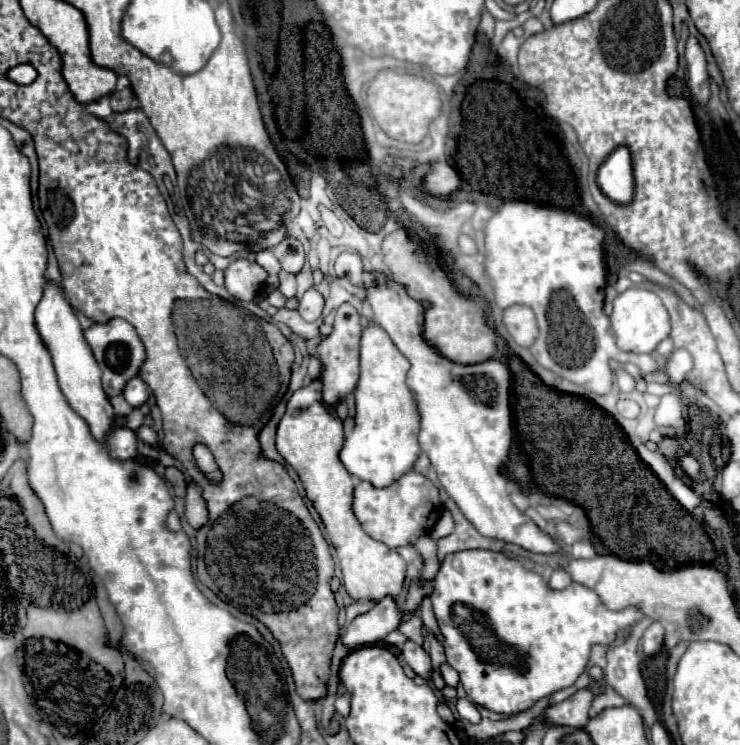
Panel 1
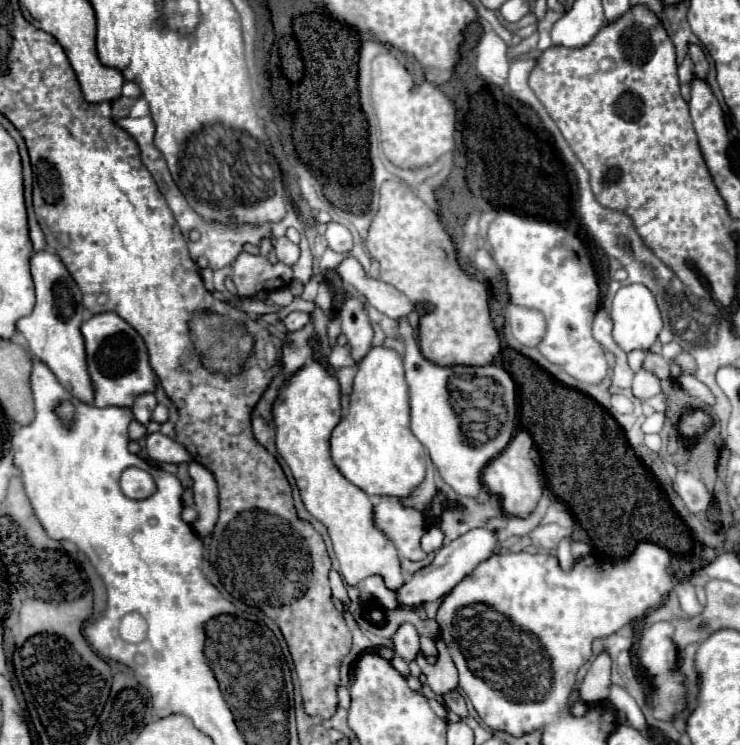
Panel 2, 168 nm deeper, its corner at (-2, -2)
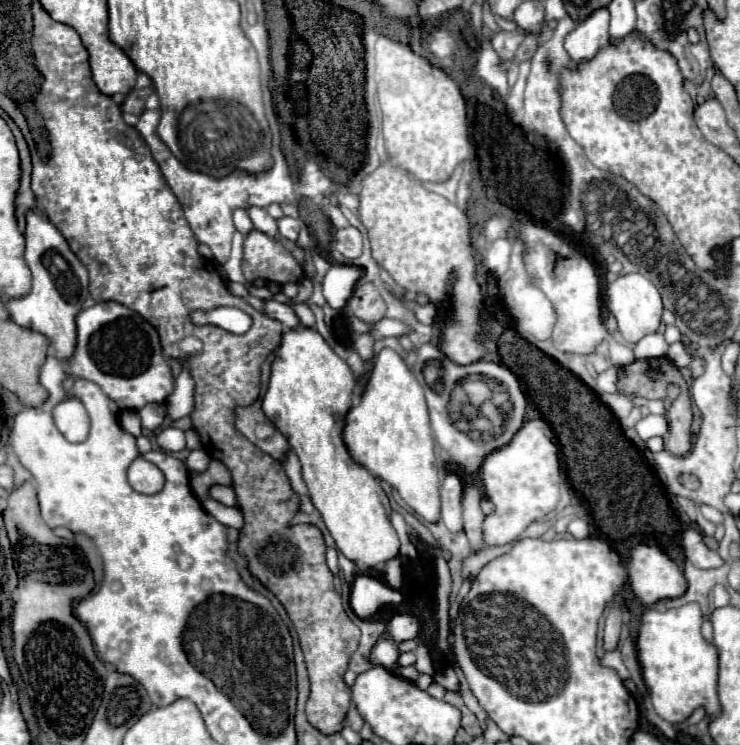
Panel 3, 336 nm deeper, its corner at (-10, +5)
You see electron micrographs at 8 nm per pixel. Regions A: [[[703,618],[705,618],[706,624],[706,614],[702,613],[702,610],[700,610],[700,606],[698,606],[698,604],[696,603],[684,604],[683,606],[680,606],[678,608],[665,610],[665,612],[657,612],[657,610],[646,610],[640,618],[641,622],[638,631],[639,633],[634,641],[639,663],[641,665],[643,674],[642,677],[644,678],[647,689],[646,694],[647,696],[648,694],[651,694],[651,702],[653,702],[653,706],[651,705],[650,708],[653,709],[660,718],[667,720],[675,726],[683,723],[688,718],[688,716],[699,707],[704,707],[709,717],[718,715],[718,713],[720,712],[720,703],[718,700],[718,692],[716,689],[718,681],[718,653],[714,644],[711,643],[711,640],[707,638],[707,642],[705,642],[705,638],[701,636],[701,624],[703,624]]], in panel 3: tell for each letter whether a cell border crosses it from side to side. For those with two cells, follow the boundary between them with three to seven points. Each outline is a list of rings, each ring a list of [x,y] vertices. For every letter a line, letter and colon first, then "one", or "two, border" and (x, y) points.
A: one

